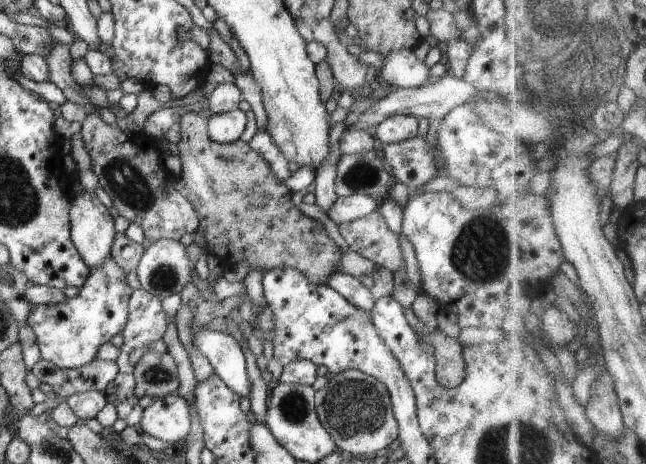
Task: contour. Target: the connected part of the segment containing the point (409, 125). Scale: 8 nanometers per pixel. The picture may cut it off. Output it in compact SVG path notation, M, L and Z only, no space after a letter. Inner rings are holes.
M412 115L388 117L371 131L378 144L397 143L418 134L418 118Z

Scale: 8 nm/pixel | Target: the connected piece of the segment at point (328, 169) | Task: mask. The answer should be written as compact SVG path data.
M343 122L332 123L330 127L330 154L315 172L316 188L314 188L315 204L318 208L328 212L334 201L339 197L335 191L336 165L343 155L339 147L339 138L348 128Z

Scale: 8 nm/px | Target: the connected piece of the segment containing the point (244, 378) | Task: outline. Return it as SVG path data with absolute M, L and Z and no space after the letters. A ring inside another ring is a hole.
M206 325L194 333L192 342L228 388L249 398L251 380L245 354L232 335L211 330Z

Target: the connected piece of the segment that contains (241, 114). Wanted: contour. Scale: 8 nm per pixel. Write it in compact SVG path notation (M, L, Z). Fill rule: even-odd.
M232 109L222 114L206 118L209 137L217 143L231 143L240 138L246 128L246 113L241 109Z

